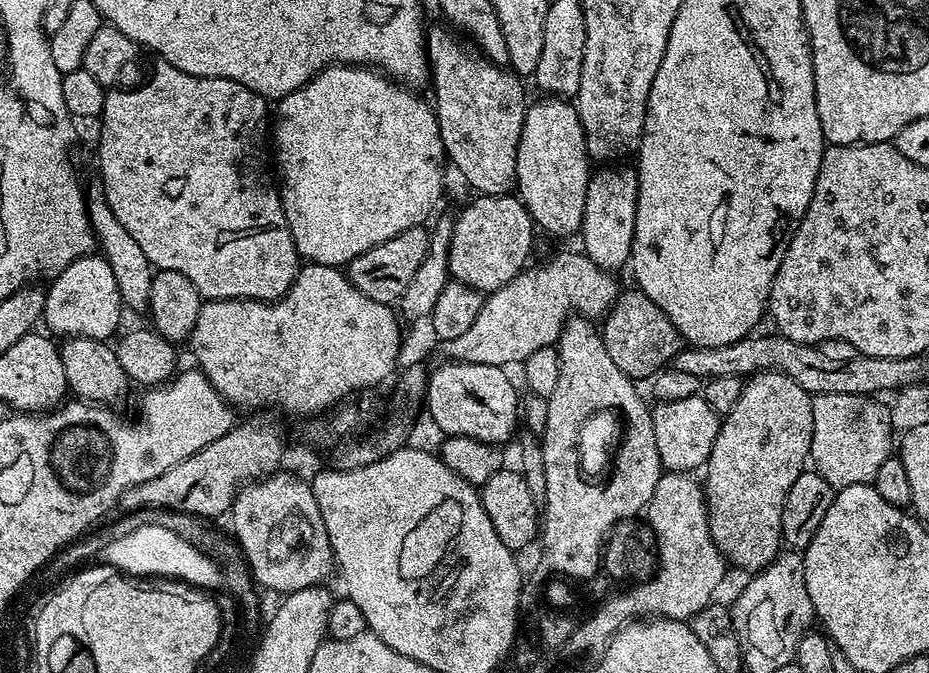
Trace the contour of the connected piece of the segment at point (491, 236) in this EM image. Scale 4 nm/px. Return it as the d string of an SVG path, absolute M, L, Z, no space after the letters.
M477 195L460 212L460 217L455 217L452 225L452 238L448 251L448 274L458 282L466 282L466 286L474 286L474 290L485 294L506 286L518 273L523 272L529 263L528 255L532 252L532 232L534 225L532 215L520 201L519 195L507 196L482 196Z

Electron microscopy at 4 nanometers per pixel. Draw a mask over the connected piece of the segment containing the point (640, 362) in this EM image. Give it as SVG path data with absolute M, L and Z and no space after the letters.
M639 290L621 291L602 320L602 335L606 351L614 358L614 366L627 376L651 378L661 368L671 365L682 347L682 341L670 318L650 298Z

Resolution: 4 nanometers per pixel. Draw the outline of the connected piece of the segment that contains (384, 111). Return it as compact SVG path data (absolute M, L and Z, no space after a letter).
M333 66L323 68L310 82L306 82L298 90L286 94L275 105L274 160L278 165L280 200L284 203L286 222L290 226L294 246L299 250L305 261L313 264L325 264L331 268L346 266L354 258L366 254L366 250L374 250L374 246L402 234L402 230L410 230L423 225L425 223L424 219L435 210L436 203L439 202L440 195L444 192L446 157L433 105L429 101L427 104L422 97L415 96L412 92L415 91L411 87L405 86L367 66Z

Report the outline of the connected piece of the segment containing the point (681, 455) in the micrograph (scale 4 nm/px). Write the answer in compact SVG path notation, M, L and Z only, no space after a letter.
M700 394L659 401L652 408L652 421L661 469L685 474L695 473L695 468L703 469L707 465L712 443L720 429L721 419L710 406L710 402L706 402Z

